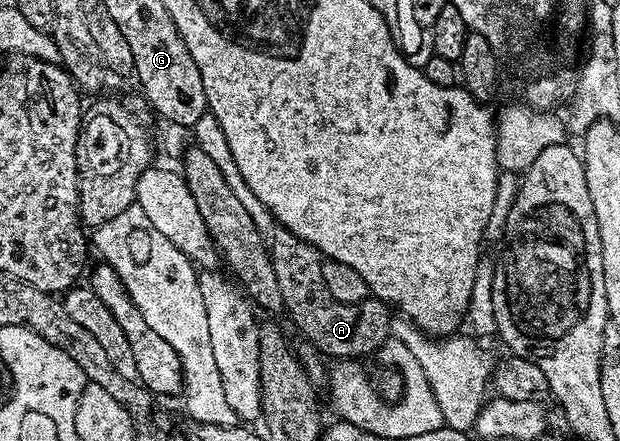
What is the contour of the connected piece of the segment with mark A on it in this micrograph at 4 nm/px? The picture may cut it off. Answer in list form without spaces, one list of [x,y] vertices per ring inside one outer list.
[[[282,226],[276,227],[269,236],[269,251],[271,253],[271,261],[273,262],[273,271],[277,274],[277,282],[281,285],[281,298],[283,299],[283,307],[286,315],[291,315],[291,320],[297,327],[303,331],[302,339],[316,348],[324,357],[339,356],[335,358],[359,358],[355,356],[367,356],[370,352],[378,353],[383,345],[387,343],[391,335],[391,318],[393,315],[392,309],[384,304],[382,300],[368,298],[357,302],[356,304],[346,304],[345,302],[337,302],[337,298],[333,298],[333,294],[329,294],[329,286],[325,286],[325,278],[321,275],[321,266],[323,265],[324,257],[315,249],[312,244],[305,242],[301,238],[297,238],[297,234],[293,234],[288,228]]]

